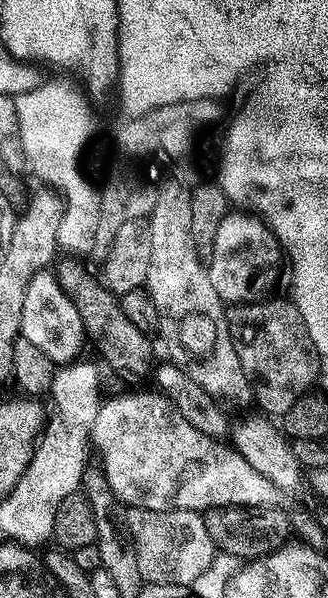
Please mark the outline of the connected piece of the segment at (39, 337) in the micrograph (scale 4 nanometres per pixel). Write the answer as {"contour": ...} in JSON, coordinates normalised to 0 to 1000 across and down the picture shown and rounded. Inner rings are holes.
{"contour":[[[143,452],[110,458],[85,472],[85,492],[73,492],[73,525],[67,527],[64,567],[104,574],[113,582],[146,592],[168,612],[198,612],[235,604],[256,574],[253,543],[232,512],[210,502],[207,492],[177,477],[162,453]]]}

